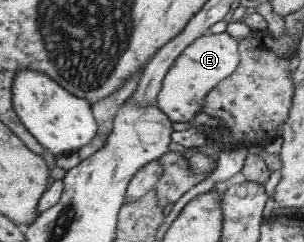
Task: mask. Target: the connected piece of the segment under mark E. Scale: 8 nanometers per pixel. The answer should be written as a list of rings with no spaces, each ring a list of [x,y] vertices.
[[[226,31],[223,33],[206,33],[190,44],[169,68],[165,74],[156,104],[172,123],[190,122],[202,111],[205,96],[216,87],[220,81],[232,75],[239,65],[239,43]]]

